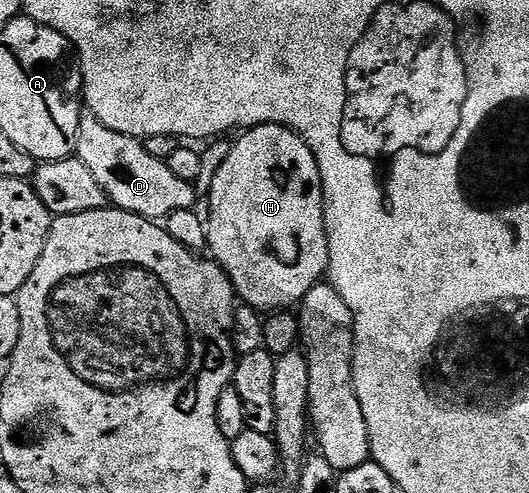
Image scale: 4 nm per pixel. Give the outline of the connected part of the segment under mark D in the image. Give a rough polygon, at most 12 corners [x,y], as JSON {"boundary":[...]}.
{"boundary":[[79,116],[75,155],[118,210],[163,221],[197,196],[140,140]]}

